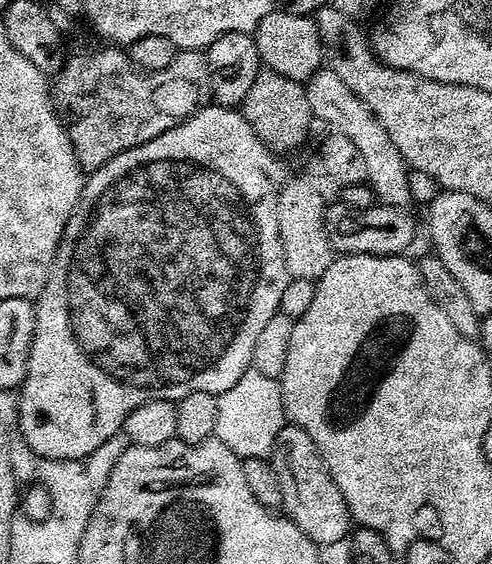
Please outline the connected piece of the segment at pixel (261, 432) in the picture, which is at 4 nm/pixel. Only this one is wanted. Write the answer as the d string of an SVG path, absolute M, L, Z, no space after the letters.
M249 368L239 379L239 383L235 383L235 387L219 394L217 402L219 419L216 436L227 443L227 447L231 447L237 457L268 458L273 451L275 435L279 435L279 431L287 424L280 380Z

